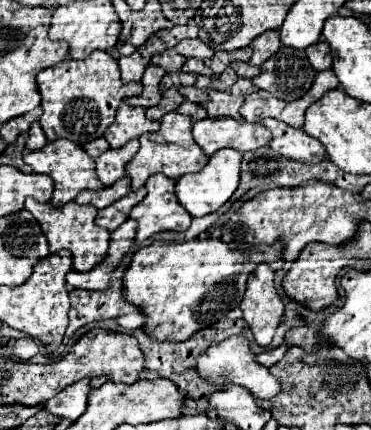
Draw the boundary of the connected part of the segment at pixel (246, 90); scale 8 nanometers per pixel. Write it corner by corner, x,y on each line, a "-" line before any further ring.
238,77
238,81
232,85
232,89
230,89
230,93
232,95
250,95
250,93
254,93
254,91
258,91
256,87
254,87
254,83
252,83
252,79
244,79
244,77

